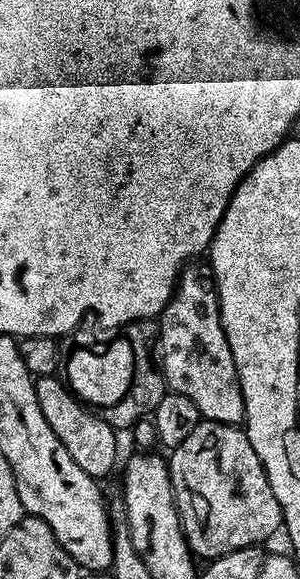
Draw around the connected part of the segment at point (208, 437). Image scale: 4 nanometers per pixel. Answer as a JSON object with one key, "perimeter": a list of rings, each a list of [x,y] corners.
{"perimeter":[[[200,419],[197,430],[170,453],[169,467],[179,521],[183,523],[187,544],[196,557],[204,556],[204,561],[210,562],[233,550],[262,545],[262,540],[269,539],[278,528],[280,531],[283,511],[269,486],[261,458],[257,458],[257,450],[253,450],[242,427]]]}

